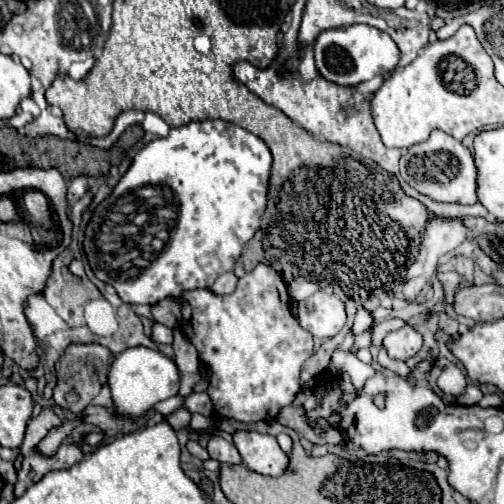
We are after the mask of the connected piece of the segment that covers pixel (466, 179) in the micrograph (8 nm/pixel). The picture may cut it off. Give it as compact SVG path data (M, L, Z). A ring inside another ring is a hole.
M432 132L430 138L422 144L414 144L402 152L400 158L400 176L424 196L436 202L458 202L458 204L476 204L476 166L470 150L462 142L454 140L446 132Z

